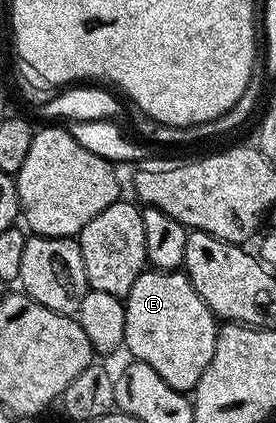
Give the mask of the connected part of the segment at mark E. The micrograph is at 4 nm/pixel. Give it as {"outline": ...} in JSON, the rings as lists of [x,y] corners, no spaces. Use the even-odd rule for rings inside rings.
{"outline":[[[149,268],[134,279],[134,287],[130,287],[123,303],[126,311],[123,348],[129,349],[135,360],[154,367],[179,393],[195,390],[202,371],[214,359],[218,318],[206,307],[188,274]]]}

